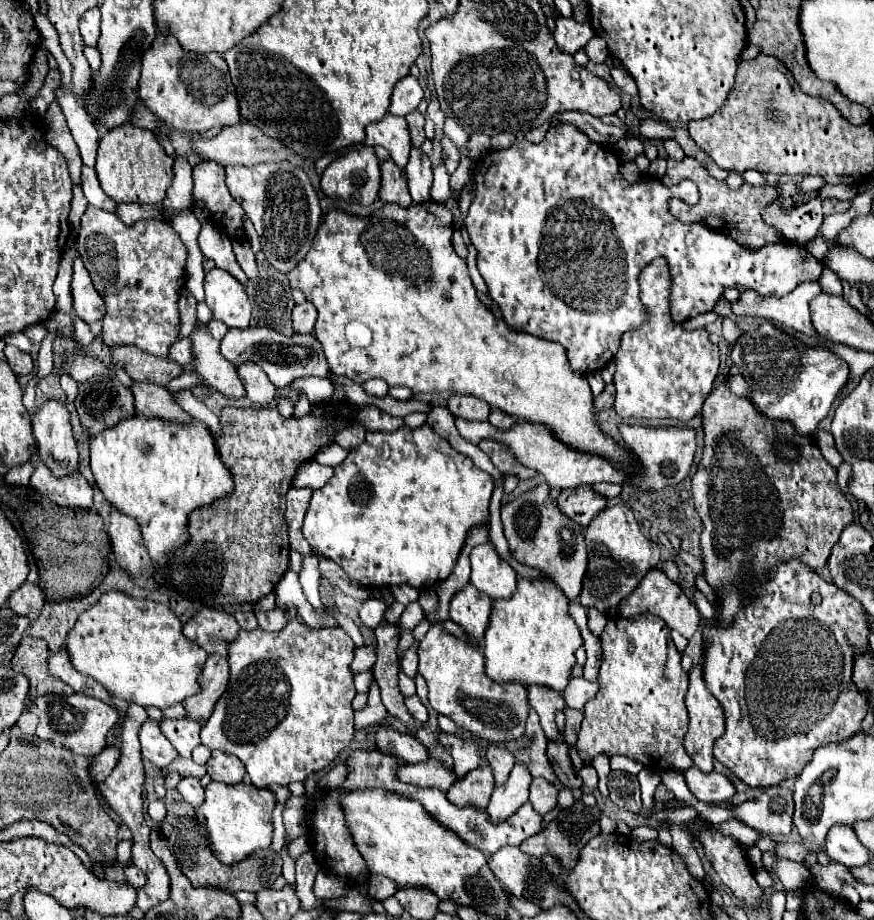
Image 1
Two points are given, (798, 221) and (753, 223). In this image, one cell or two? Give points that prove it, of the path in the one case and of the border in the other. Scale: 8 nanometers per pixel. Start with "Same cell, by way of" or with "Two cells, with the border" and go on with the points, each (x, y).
Two cells, with the border (780, 201), (773, 204), (773, 206), (765, 208), (763, 218), (769, 224), (776, 227), (787, 240)

